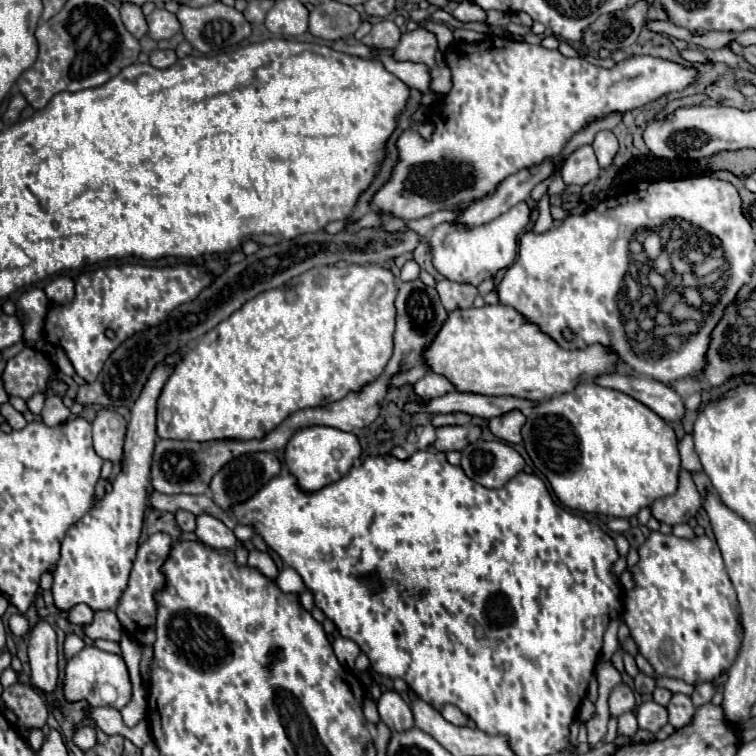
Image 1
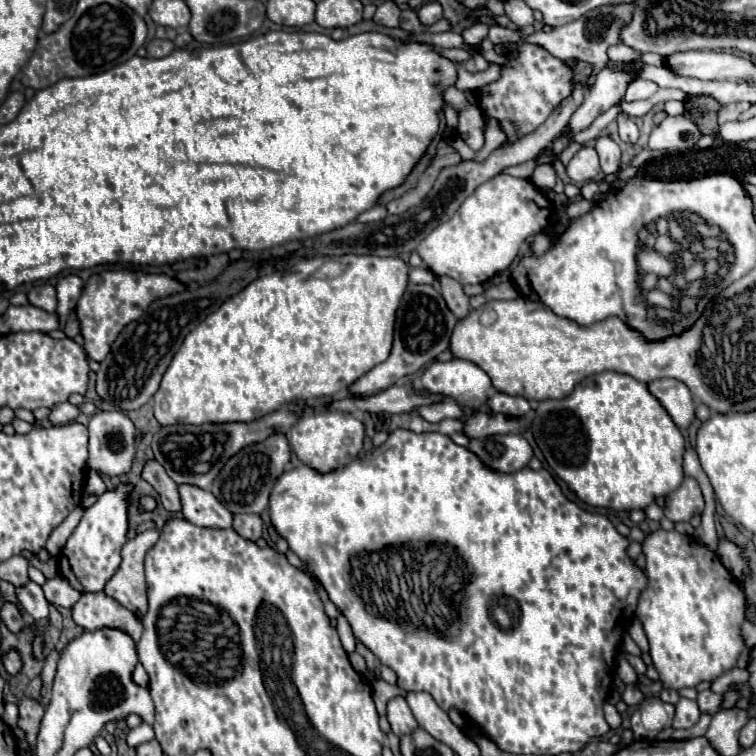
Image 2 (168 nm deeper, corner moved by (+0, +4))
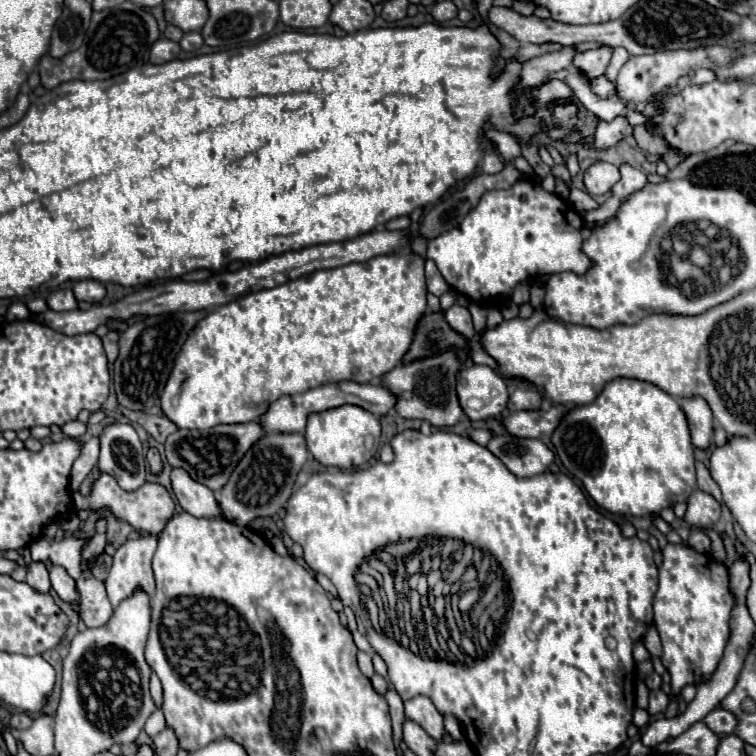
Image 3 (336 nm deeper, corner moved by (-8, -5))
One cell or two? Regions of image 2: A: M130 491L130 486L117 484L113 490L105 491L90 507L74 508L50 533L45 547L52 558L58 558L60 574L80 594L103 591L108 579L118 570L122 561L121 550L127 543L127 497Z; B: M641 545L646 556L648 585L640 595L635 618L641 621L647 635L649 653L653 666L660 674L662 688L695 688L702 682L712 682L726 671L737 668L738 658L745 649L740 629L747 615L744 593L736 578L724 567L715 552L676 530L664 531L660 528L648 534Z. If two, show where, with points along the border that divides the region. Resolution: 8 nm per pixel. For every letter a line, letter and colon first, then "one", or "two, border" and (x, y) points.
A: two, border (85, 509), (71, 533), (57, 556)
B: one

